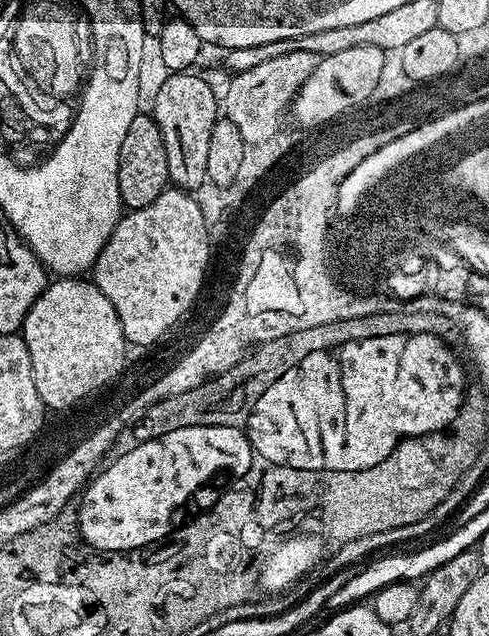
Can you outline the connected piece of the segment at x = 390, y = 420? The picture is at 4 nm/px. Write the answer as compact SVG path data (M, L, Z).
M415 333L410 340L396 344L391 338L374 339L373 342L363 344L354 343L353 346L345 346L341 351L335 351L332 355L318 354L312 358L305 359L303 363L294 371L289 371L285 378L277 384L277 387L270 388L269 394L261 399L257 404L257 411L249 410L249 421L247 424L247 434L249 444L254 451L263 453L267 461L281 463L284 467L294 467L295 469L305 469L306 471L327 471L330 468L340 468L342 471L351 471L354 467L365 467L366 463L375 463L381 453L391 447L391 439L399 435L395 441L405 438L405 429L414 431L418 437L432 437L444 432L456 420L457 414L461 411L461 404L467 398L465 392L465 371L461 368L461 363L453 359L453 351L445 344L446 340L439 335L431 333Z

